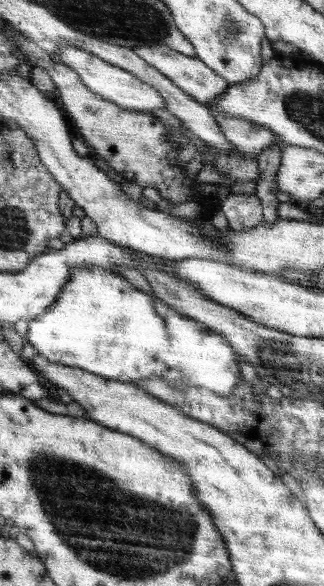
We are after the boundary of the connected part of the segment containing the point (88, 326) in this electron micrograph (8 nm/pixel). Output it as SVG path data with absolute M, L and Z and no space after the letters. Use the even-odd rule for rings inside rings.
M95 265L76 267L68 282L60 291L55 304L47 308L43 315L28 322L27 342L39 355L53 363L100 375L105 379L119 379L123 383L137 383L159 375L167 379L173 387L207 387L217 395L226 398L235 386L243 380L238 365L237 352L223 335L209 329L203 323L173 311L157 297L138 290L122 275L101 269Z

